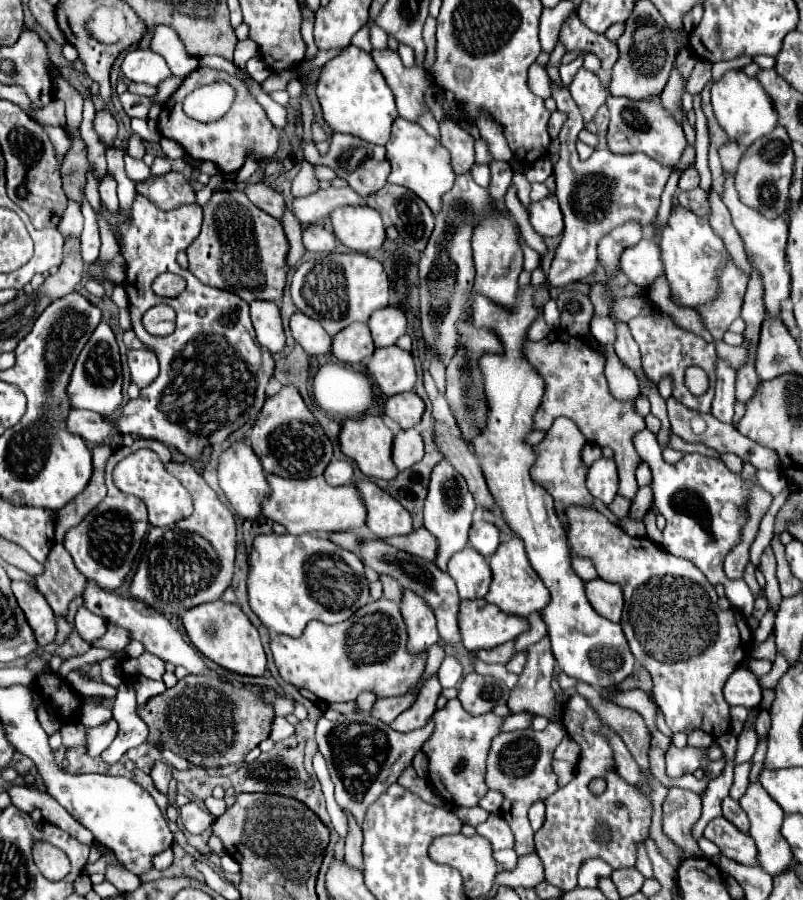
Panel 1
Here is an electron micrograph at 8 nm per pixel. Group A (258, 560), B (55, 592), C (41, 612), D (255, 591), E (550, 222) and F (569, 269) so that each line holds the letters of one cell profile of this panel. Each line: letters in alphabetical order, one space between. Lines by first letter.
A D
B
C
E
F

